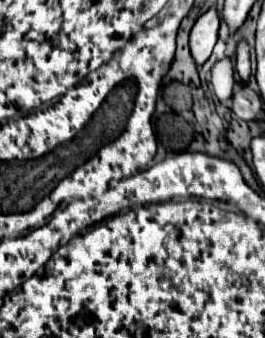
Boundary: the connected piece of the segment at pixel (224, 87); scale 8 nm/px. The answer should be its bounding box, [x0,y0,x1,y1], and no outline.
[212,58,234,100]

